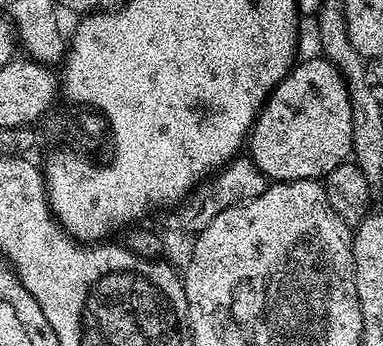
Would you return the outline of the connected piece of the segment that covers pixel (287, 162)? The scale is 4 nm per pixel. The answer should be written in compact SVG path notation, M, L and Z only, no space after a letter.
M316 57L307 59L292 67L291 74L281 80L266 103L259 110L249 136L249 158L268 180L275 183L292 183L294 179L322 180L333 169L348 162L351 155L351 134L353 133L353 113L347 92L347 83L329 60Z

